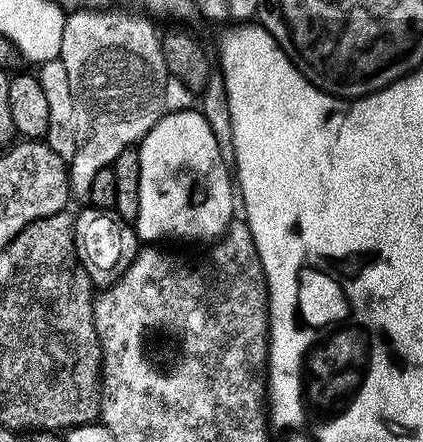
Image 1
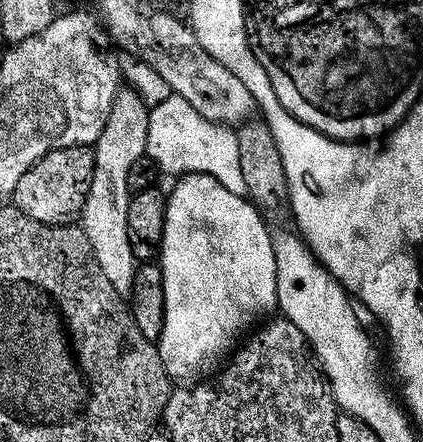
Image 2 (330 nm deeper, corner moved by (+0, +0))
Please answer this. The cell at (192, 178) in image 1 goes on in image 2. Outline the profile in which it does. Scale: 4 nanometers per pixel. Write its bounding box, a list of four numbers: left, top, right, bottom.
[158,171,276,382]

